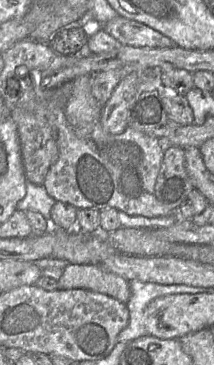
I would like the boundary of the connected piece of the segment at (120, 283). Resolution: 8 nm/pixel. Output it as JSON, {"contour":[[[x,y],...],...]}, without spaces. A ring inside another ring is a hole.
{"contour":[[[68,264],[57,281],[59,290],[85,289],[106,294],[127,303],[130,297],[129,281],[105,270],[99,264]]]}

